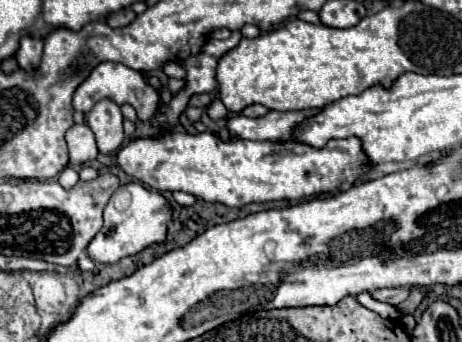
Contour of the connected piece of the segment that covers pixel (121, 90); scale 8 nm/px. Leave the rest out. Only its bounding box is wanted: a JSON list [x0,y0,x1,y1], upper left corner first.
[74,62,158,120]

